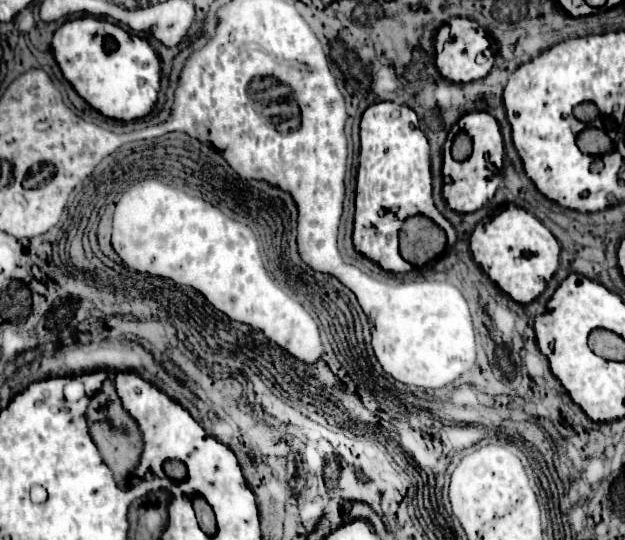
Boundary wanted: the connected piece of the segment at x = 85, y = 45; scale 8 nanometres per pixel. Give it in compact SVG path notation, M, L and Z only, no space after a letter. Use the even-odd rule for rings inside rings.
M78 17L56 29L52 53L74 91L102 115L118 121L134 121L154 109L160 89L160 59L146 39L126 33L100 17ZM108 37L114 39L116 49L122 43L122 53L106 51L104 43Z

